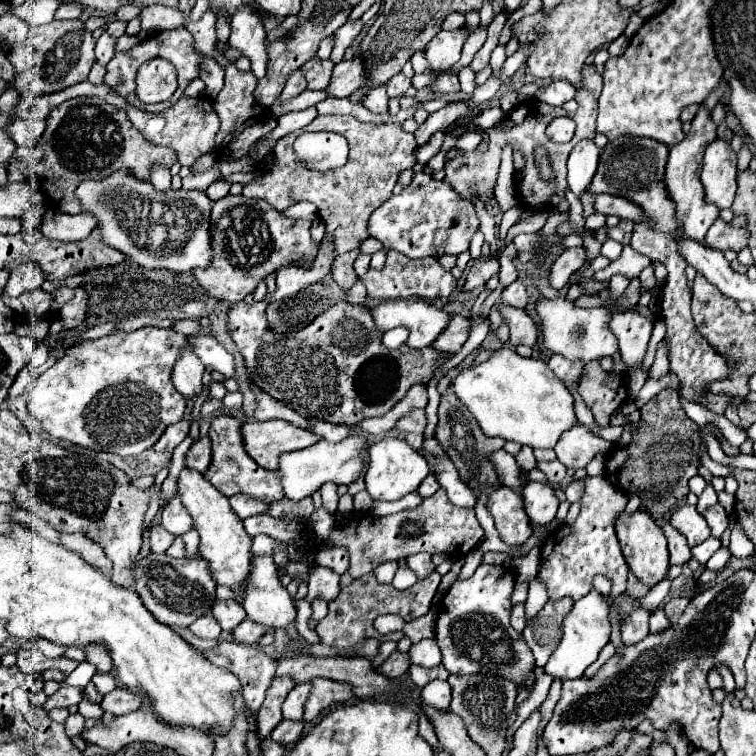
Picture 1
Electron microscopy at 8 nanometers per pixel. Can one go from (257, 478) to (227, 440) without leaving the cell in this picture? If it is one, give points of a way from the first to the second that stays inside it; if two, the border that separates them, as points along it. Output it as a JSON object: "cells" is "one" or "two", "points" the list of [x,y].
{"cells":"one","points":[[255,477],[246,470],[230,451]]}

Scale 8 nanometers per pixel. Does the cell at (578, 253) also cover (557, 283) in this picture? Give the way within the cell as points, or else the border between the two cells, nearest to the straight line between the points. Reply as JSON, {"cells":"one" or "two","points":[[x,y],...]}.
{"cells":"one","points":[[568,268]]}

